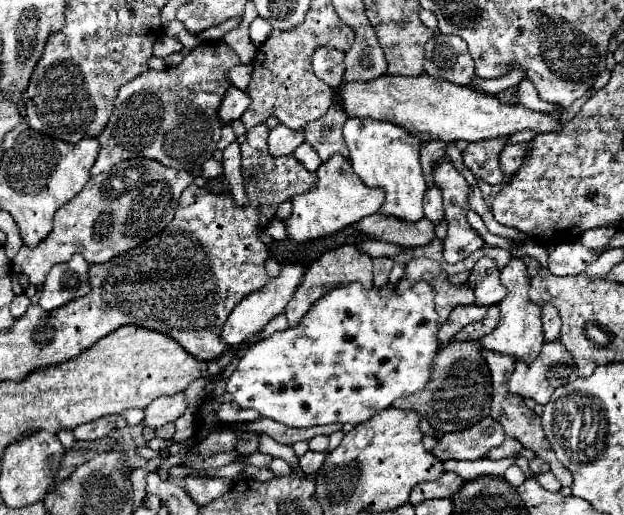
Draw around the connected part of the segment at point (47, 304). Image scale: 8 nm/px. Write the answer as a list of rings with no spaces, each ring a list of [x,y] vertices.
[[[73,255],[69,263],[59,263],[57,267],[51,267],[45,287],[41,289],[39,305],[45,311],[53,311],[73,299],[87,295],[89,291],[89,265],[85,263],[85,259],[81,259],[81,255]]]

